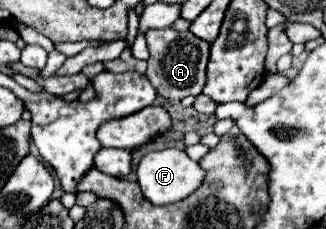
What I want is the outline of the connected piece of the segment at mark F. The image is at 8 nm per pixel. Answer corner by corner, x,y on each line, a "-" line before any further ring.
175,147
149,151
147,155
143,155
143,159
137,165
137,179
139,179
141,191
153,205
167,205
167,203
185,199
199,187
203,177
205,177
205,171
199,167
199,163
191,161
183,149
175,149

